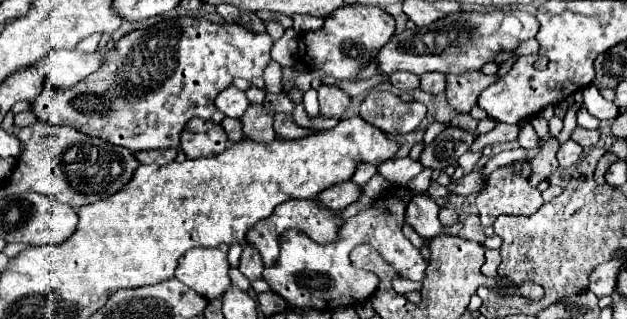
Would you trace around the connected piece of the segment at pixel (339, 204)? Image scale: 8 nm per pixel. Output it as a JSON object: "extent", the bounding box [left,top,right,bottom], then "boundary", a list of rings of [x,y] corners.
{"extent":[317,180,361,212],"boundary":[[[349,180],[349,182],[341,182],[341,184],[333,186],[333,188],[327,188],[327,190],[321,192],[321,196],[317,196],[317,198],[319,198],[319,202],[321,202],[323,206],[341,212],[341,210],[345,210],[349,204],[353,204],[355,200],[359,200],[359,196],[361,196],[361,188]]]}

